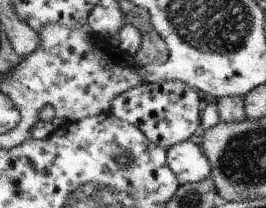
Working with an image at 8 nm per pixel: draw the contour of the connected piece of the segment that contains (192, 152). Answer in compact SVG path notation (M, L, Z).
M191 140L167 149L167 163L175 171L180 184L204 182L212 172L210 160Z

